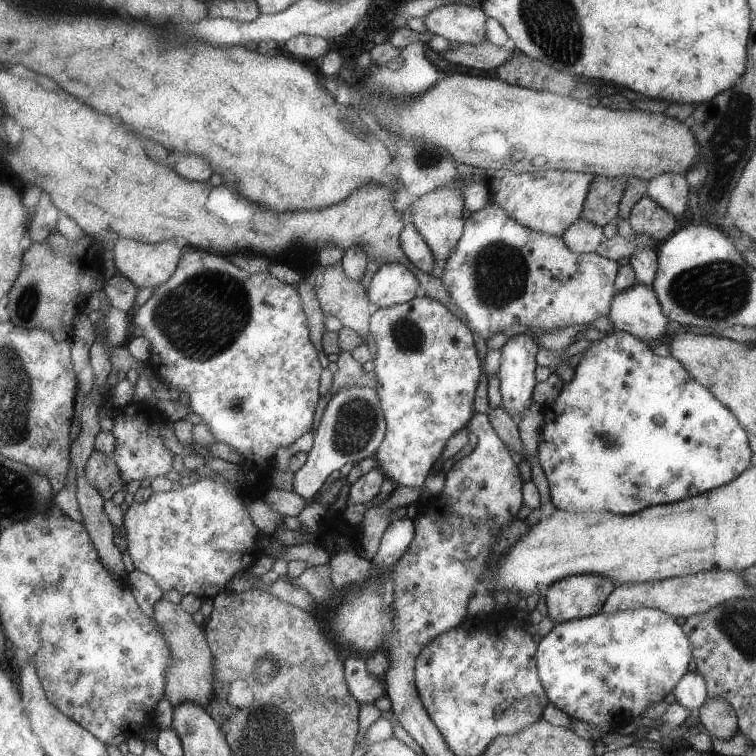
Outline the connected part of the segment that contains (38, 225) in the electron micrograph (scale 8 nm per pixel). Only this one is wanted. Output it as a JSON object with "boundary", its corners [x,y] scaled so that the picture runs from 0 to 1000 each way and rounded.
{"boundary":[[[56,254],[53,266],[42,274],[41,308],[42,320],[61,320],[77,303],[81,279],[69,267],[62,254]]]}

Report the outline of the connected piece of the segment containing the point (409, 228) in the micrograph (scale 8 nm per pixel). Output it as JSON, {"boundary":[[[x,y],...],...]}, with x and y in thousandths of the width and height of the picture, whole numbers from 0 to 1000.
{"boundary":[[[540,295],[528,316],[534,336],[542,344],[542,351],[569,362],[574,354],[574,337],[550,300],[545,295]]]}

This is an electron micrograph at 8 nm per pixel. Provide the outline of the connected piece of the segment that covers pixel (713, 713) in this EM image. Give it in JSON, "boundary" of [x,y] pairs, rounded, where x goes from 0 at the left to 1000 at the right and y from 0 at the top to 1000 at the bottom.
{"boundary":[[[937,922],[918,948],[950,979],[966,979],[978,967],[971,937],[955,923]]]}

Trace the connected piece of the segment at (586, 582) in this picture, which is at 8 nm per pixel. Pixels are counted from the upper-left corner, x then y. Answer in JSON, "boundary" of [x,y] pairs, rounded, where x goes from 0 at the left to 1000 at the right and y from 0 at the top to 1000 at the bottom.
{"boundary":[[[759,759],[743,765],[718,782],[725,802],[724,815],[733,824],[786,815],[796,808],[812,778],[815,772],[807,765],[788,759]]]}

